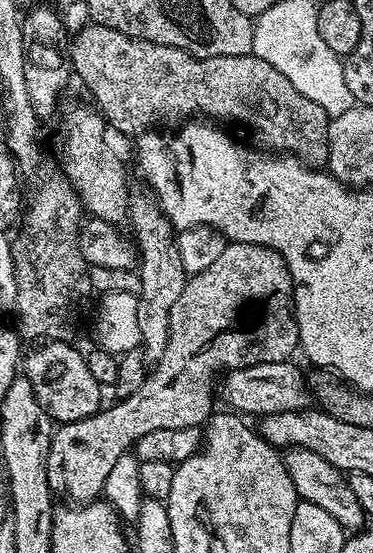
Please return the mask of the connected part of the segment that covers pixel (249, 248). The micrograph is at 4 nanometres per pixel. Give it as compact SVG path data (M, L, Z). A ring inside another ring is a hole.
M233 241L224 244L221 256L209 266L209 271L201 271L188 276L185 283L185 291L173 303L173 311L169 315L169 343L165 343L165 355L161 355L159 361L154 362L153 368L148 372L147 378L137 387L135 393L116 400L116 405L100 408L92 417L77 419L76 421L64 421L54 430L51 446L49 447L49 459L47 460L47 478L52 494L68 497L71 503L86 503L94 501L102 494L105 479L109 479L109 471L113 471L117 459L123 453L128 452L141 435L149 435L149 431L165 431L166 429L194 429L202 426L213 412L211 406L211 388L216 384L216 377L203 377L203 369L195 369L195 355L191 357L191 317L201 317L201 299L223 299L223 285L251 285L251 279L243 279L243 275L257 273L257 271L279 271L275 273L277 279L285 279L285 273L289 273L289 267L285 267L285 259L276 249L270 249L264 245L253 243L241 243Z

